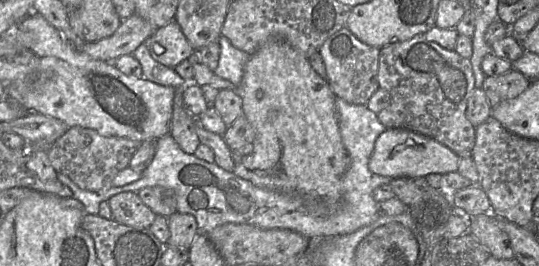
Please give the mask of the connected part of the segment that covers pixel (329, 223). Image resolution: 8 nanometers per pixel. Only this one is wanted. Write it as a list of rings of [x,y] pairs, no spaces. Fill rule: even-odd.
[[[335,97],[335,108],[342,142],[349,155],[350,163],[341,179],[341,198],[332,211],[329,211],[328,205],[317,205],[317,203],[310,198],[305,198],[304,196],[295,193],[282,193],[255,186],[251,182],[236,176],[233,172],[222,169],[214,162],[209,163],[197,158],[194,154],[187,154],[180,148],[170,134],[156,140],[156,150],[153,159],[142,171],[141,177],[132,183],[121,187],[112,186],[105,191],[91,192],[80,189],[63,174],[57,174],[57,179],[71,189],[72,197],[83,204],[86,213],[89,215],[98,214],[100,204],[108,201],[116,194],[129,191],[137,193],[144,187],[164,186],[173,189],[176,193],[176,212],[194,216],[197,221],[199,233],[202,234],[208,234],[214,228],[227,223],[248,224],[267,230],[288,229],[300,233],[307,238],[326,238],[350,234],[362,227],[372,224],[380,217],[379,203],[374,200],[373,191],[380,185],[390,184],[391,178],[372,173],[369,170],[368,164],[374,150],[376,139],[387,128],[379,121],[377,114],[368,109],[366,105],[350,104],[341,98]],[[194,190],[200,190],[206,194],[207,201],[204,208],[194,208],[189,204],[188,196]]]

